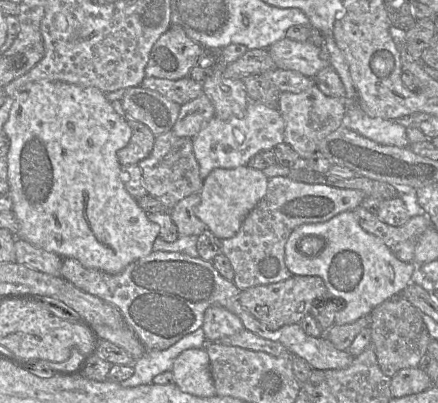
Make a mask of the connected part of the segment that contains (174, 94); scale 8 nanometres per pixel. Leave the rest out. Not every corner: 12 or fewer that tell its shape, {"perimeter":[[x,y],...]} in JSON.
{"perimeter":[[189,76],[178,80],[145,77],[140,86],[179,105],[203,93]]}

